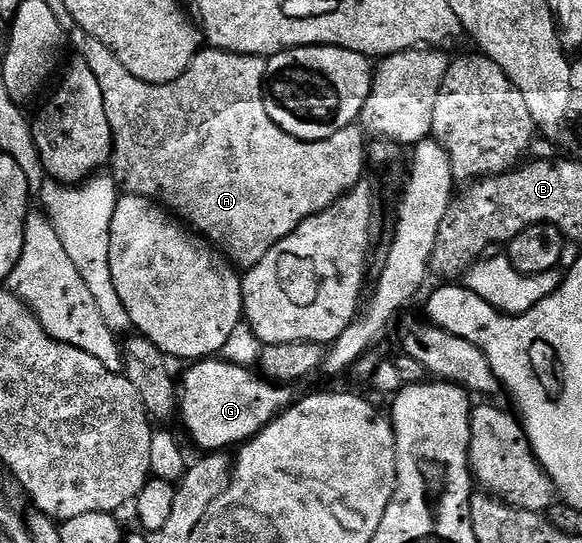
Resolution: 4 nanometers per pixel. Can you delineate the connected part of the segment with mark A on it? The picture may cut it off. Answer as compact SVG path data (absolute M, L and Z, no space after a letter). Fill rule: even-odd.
M92 38L84 41L85 52L83 58L87 66L91 66L91 74L99 80L99 90L103 90L103 106L107 110L107 122L111 126L113 135L113 154L111 157L111 175L118 185L130 196L142 196L154 201L168 210L176 219L184 222L194 233L200 234L208 243L212 244L230 264L241 270L248 270L265 257L271 249L287 234L294 232L307 218L327 210L339 198L343 198L356 184L362 183L367 165L367 133L357 124L348 124L339 134L331 134L326 140L297 140L287 134L267 114L263 85L265 82L264 56L244 56L234 52L224 52L218 48L206 47L197 53L187 66L185 73L174 84L148 84L135 78L124 65L115 58L115 54L103 42Z

